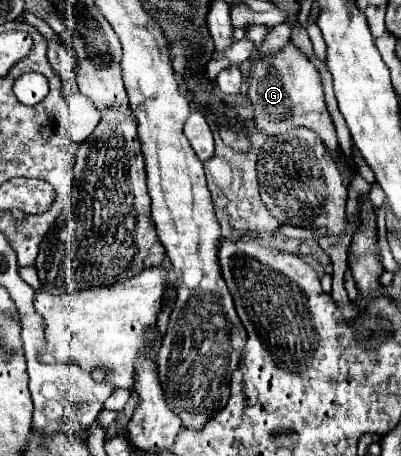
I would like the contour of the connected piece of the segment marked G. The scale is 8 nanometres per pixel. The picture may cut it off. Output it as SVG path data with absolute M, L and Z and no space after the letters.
M249 24L245 26L245 36L255 44L255 52L251 54L251 68L249 68L249 100L255 110L255 124L263 134L275 136L283 134L293 128L309 128L319 138L323 144L327 144L327 152L331 154L333 162L337 162L339 168L347 172L349 182L357 176L357 166L353 164L353 158L349 158L337 140L337 132L333 126L333 120L327 112L325 106L325 92L321 84L321 74L313 66L313 62L289 40L277 54L267 54L259 56L261 44L265 36L269 34L269 26L263 24Z

